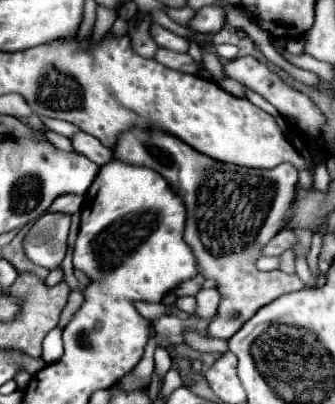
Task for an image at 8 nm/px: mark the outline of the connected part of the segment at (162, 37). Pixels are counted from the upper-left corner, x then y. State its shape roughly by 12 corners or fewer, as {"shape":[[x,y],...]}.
{"shape":[[156,23],[150,35],[160,47],[188,53],[188,41]]}

